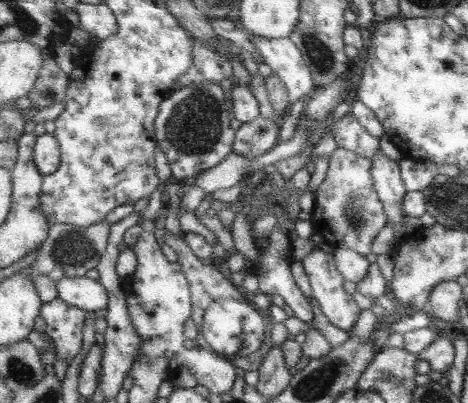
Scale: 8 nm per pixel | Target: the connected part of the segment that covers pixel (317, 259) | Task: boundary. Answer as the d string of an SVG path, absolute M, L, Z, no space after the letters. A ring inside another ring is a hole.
M314 246L301 259L312 297L319 304L327 321L339 329L349 331L360 312L349 294L343 290L341 274L336 270L334 257Z

